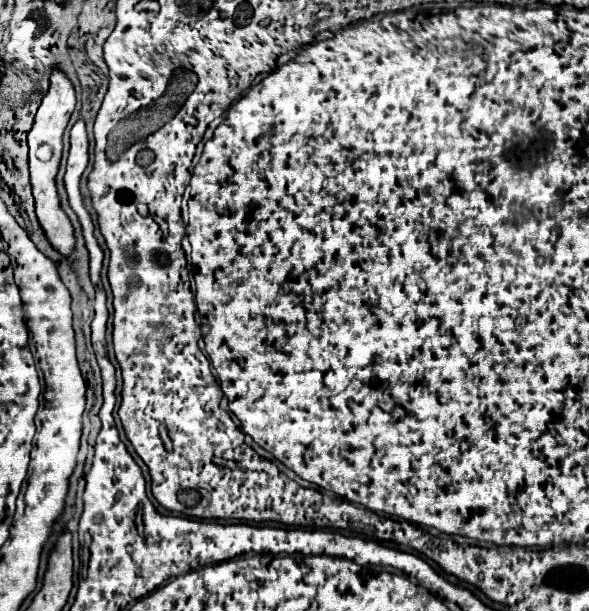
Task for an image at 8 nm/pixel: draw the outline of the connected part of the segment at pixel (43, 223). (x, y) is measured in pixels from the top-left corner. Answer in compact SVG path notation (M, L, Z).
M54 71L50 77L50 91L46 93L46 97L42 99L34 125L28 133L28 145L30 145L30 183L32 183L32 193L34 193L34 201L36 201L36 217L40 221L40 227L46 233L46 239L50 241L50 245L64 255L68 261L74 253L74 227L68 219L68 215L62 211L60 207L60 197L58 197L58 189L56 189L56 173L60 167L60 159L62 159L62 135L64 129L70 121L70 115L74 111L76 105L76 95L74 95L74 87L68 81L68 77L62 71Z

